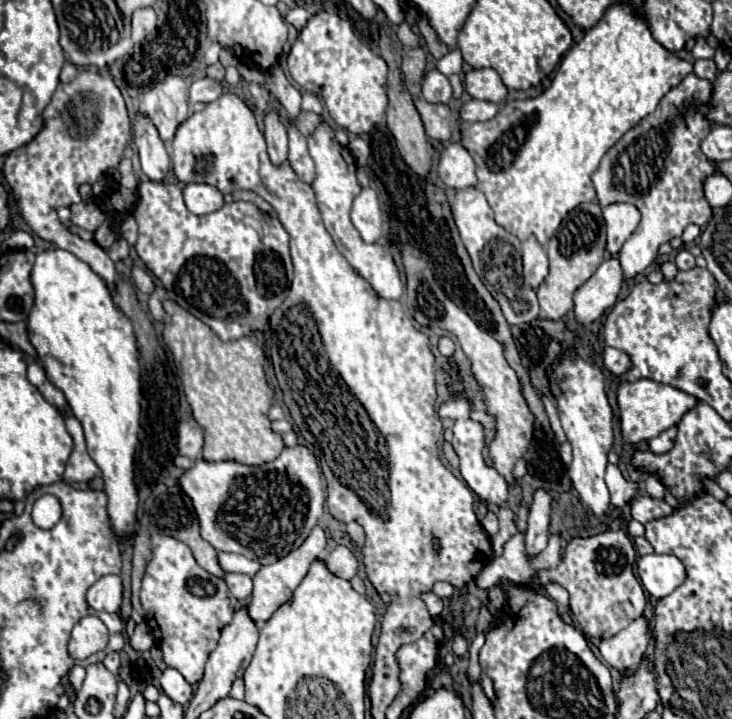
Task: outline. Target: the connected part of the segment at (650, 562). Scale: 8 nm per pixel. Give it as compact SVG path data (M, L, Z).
M652 553L638 559L638 577L652 597L662 599L684 583L686 569L674 555Z

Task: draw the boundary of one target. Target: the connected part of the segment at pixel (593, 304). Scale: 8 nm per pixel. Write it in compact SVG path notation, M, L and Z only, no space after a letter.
M618 257L602 261L596 273L574 293L574 317L588 327L604 311L614 307L622 285L622 267Z

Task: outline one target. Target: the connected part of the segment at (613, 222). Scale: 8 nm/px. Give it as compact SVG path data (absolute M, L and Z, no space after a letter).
M614 203L602 209L604 221L606 221L606 233L608 233L608 243L606 251L610 255L618 255L622 249L624 241L634 233L634 229L640 223L640 213L634 205L628 203Z

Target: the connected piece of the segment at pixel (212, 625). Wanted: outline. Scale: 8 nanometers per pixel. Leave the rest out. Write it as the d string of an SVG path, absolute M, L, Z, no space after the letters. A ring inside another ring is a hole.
M154 535L152 545L154 557L146 567L140 593L146 623L164 653L166 665L178 669L190 685L196 685L204 675L204 665L216 647L220 629L230 623L234 613L228 585L222 577L204 571L182 541L168 535Z

